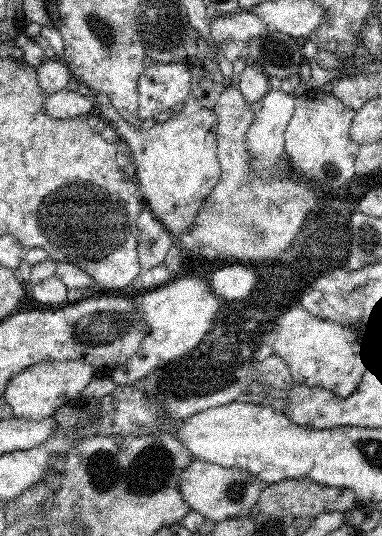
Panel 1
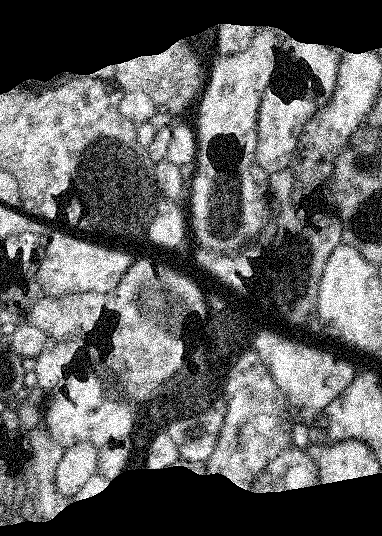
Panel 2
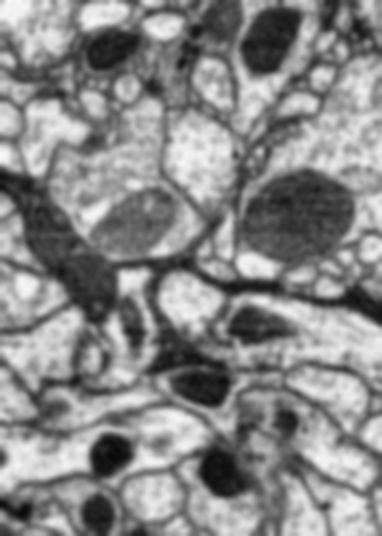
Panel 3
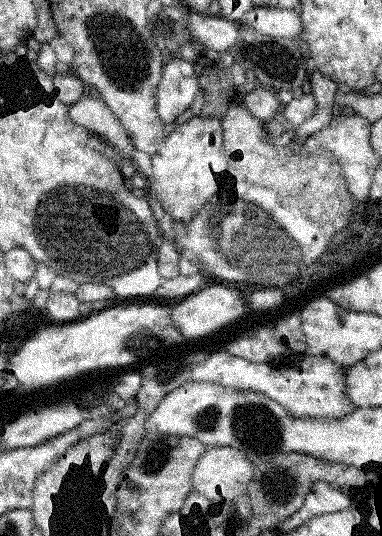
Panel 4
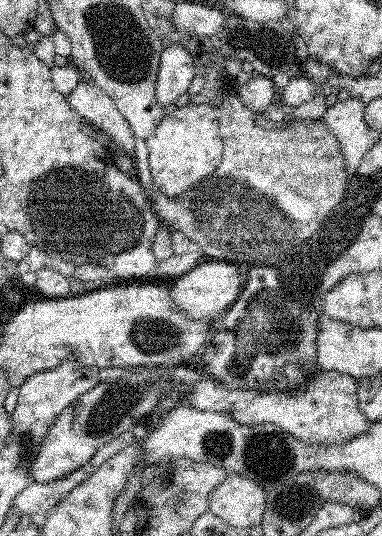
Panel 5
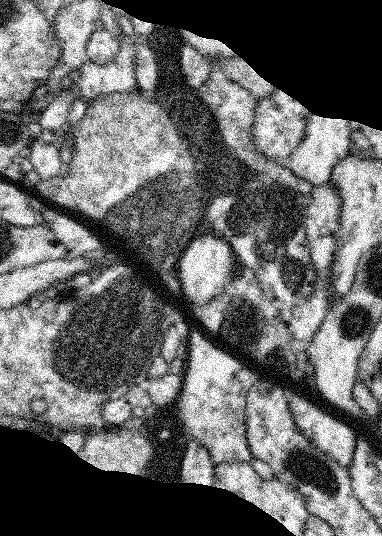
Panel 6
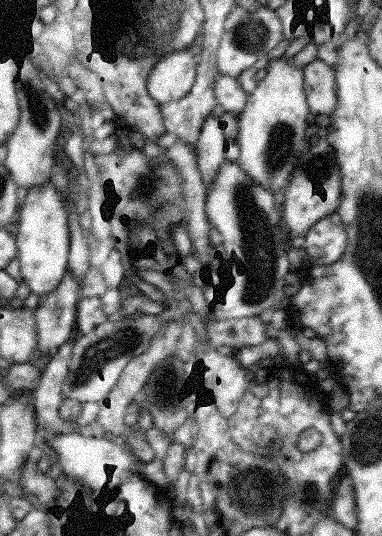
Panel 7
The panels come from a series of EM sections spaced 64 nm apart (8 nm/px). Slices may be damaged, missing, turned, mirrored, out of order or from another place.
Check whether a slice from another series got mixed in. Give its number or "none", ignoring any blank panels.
7

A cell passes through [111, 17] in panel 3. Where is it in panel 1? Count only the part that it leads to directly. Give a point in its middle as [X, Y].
[298, 16]

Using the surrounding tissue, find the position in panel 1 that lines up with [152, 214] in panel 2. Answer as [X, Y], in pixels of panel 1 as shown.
[105, 255]

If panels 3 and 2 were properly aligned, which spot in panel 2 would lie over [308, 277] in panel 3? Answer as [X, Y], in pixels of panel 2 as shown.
[170, 174]

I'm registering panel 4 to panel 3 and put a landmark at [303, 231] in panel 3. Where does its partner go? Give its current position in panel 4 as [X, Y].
[86, 249]

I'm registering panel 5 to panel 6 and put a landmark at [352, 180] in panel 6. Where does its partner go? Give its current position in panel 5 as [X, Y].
[337, 390]

